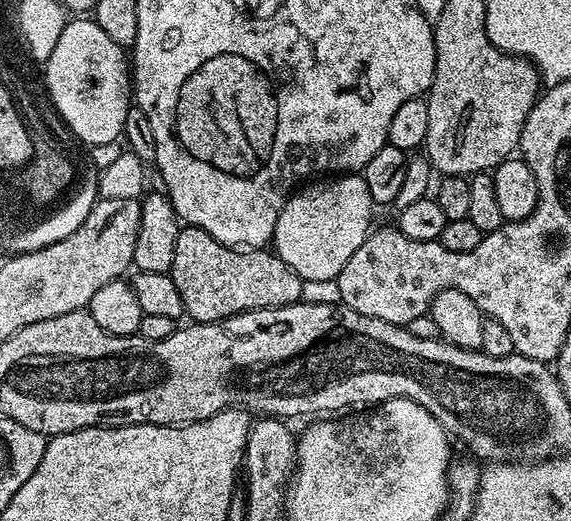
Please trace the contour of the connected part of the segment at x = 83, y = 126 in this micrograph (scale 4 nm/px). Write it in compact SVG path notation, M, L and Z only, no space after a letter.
M66 20L63 35L59 35L59 43L55 43L55 51L51 51L51 59L44 62L43 69L43 85L48 92L49 100L57 108L57 114L69 126L78 142L89 147L111 145L124 134L127 111L131 107L131 65L127 60L126 50L113 42L96 21Z

